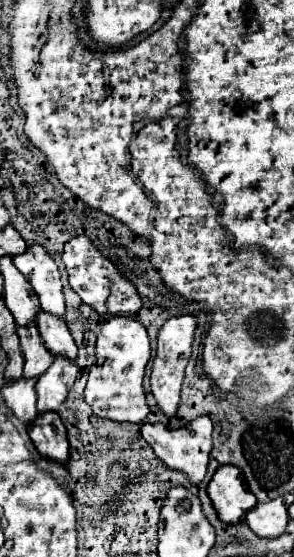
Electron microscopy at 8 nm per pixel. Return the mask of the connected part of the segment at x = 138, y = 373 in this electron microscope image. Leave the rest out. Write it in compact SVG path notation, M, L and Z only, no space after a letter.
M110 318L98 334L96 364L90 368L88 384L84 390L86 402L100 418L114 422L140 424L148 416L148 404L142 388L146 364L150 360L150 340L146 328L132 318Z

